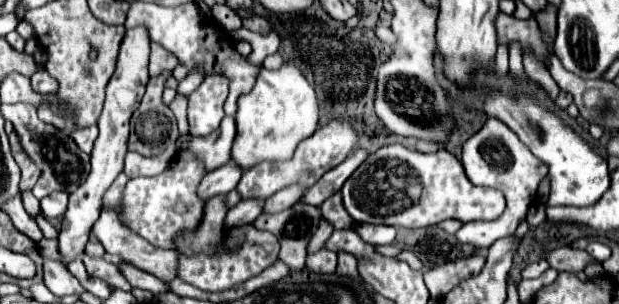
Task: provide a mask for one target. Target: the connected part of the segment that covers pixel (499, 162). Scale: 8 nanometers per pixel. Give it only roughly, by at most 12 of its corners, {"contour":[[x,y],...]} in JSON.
{"contour":[[489,117],[465,141],[473,185],[499,189],[499,219],[465,223],[459,243],[485,251],[511,237],[547,167]]}

